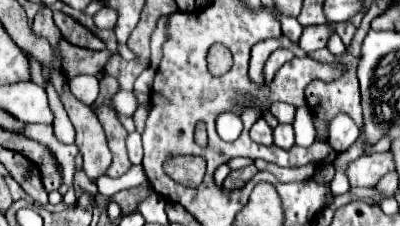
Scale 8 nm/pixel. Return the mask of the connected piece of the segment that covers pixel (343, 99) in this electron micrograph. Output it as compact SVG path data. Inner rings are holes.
M328 48L316 50L316 52L312 52L310 56L312 56L314 60L318 60L318 62L324 62L324 64L340 62L340 64L346 64L346 66L348 66L346 74L344 74L340 80L336 80L336 82L312 80L312 82L306 86L306 102L308 102L310 112L312 112L316 118L324 120L326 124L330 124L330 120L332 120L334 116L338 116L338 114L348 114L348 116L356 122L356 126L358 126L360 130L364 130L364 124L362 124L362 104L360 104L360 102L362 102L362 100L360 100L360 86L358 86L358 76L356 76L360 58L352 56L350 52L344 52L344 54L340 54L340 56L334 56L334 54L330 54Z

